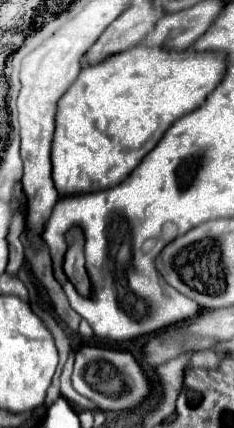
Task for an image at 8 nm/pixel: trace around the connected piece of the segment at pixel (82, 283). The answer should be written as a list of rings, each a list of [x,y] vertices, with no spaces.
[[[73,229],[73,247],[67,251],[67,277],[75,285],[81,297],[91,295],[91,281],[85,271],[85,261],[81,255],[81,231]]]

